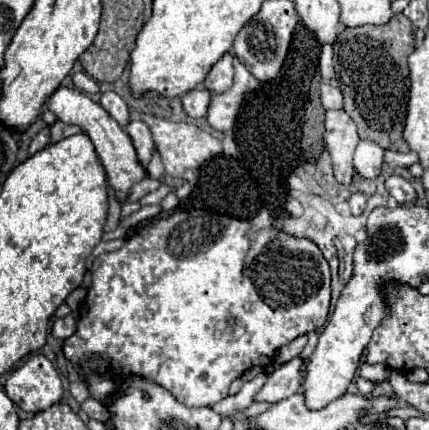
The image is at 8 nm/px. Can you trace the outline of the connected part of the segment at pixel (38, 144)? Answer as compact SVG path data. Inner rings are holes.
M49 126L47 128L43 128L35 138L33 138L33 142L31 142L31 146L29 146L29 156L35 156L39 150L43 150L45 146L49 144Z

